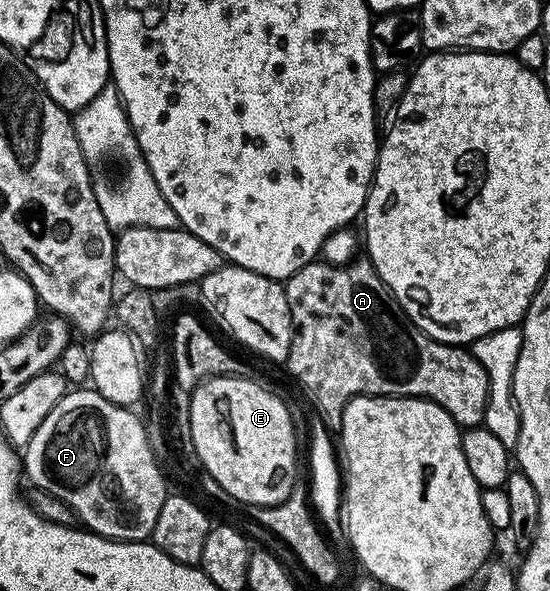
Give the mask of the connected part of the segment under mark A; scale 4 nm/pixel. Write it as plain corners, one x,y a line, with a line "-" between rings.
314,260
299,268
284,283
287,304
289,305
289,315
293,318
293,339
289,349
289,361
287,369
289,374
317,401
317,406
326,414
323,418
324,425
330,428
340,427
341,413
345,410
345,405
352,398
359,398
363,394
374,396
396,396
398,398
425,398
428,402
434,402
443,407
447,413
457,421
457,425
462,428
479,426
484,423
485,409
488,406
489,380
488,373
484,370
483,364
474,356
472,349
463,346
449,346
445,342
436,342
434,338
429,338
414,324
403,312
403,308
395,300
395,296
387,288
387,284
377,274
377,269
368,260
354,260
344,266
333,266
324,260

